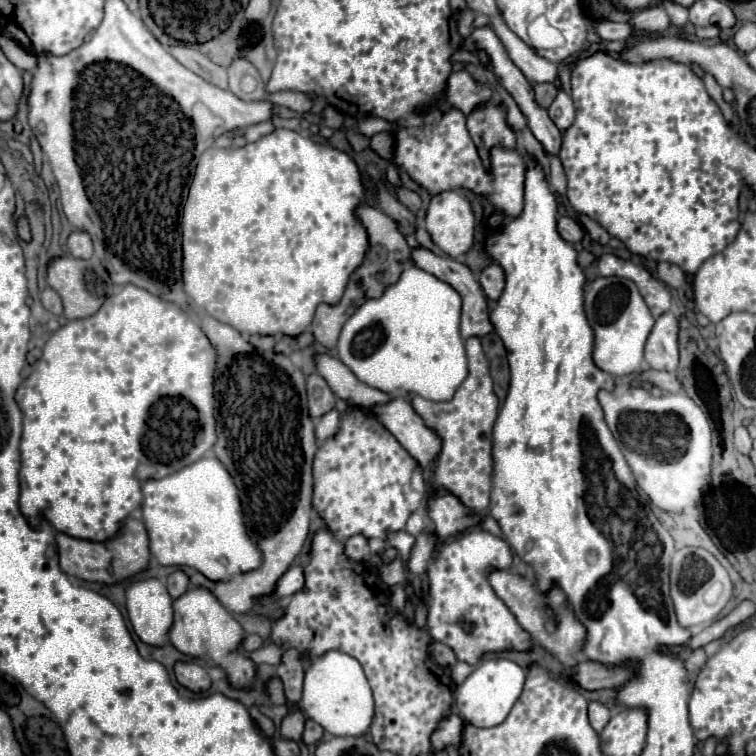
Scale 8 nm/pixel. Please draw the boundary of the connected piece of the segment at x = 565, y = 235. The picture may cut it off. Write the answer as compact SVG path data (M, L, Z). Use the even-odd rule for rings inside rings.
M567 216L559 218L557 228L559 228L561 238L567 240L567 242L571 242L571 244L581 242L581 238L583 238L583 228L581 228L581 226L577 224L577 220L573 220L573 218L567 218Z

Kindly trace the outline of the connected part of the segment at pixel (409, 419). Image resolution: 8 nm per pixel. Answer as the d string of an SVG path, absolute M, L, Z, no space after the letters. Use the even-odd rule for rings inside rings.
M393 398L387 404L375 406L373 412L423 470L429 470L435 464L443 440L423 422L423 418L419 418L409 400Z

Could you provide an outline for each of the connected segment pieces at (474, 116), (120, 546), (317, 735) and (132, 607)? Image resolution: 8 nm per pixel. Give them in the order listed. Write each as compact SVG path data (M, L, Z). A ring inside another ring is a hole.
M491 98L491 102L485 102L483 106L475 106L475 110L467 116L467 130L487 170L491 166L491 148L501 146L507 150L517 150L517 134L507 124L507 108L495 98Z
M127 518L123 524L123 530L119 536L107 540L107 542L87 542L79 538L71 538L67 534L57 534L57 548L59 548L59 560L61 570L65 574L73 574L87 582L101 582L101 584L119 584L149 566L149 536L141 520Z
M311 718L305 720L305 732L303 732L303 742L305 744L315 744L315 742L321 742L325 738L325 730L317 724L317 722L311 722Z
M141 580L133 582L127 588L127 614L135 634L149 646L163 646L167 642L167 630L171 630L171 596L167 588L157 580Z

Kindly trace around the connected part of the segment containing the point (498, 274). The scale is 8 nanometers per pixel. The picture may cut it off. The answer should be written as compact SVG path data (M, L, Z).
M495 262L489 264L479 276L479 284L481 284L481 288L489 300L497 300L503 292L503 286L505 286L503 270Z

